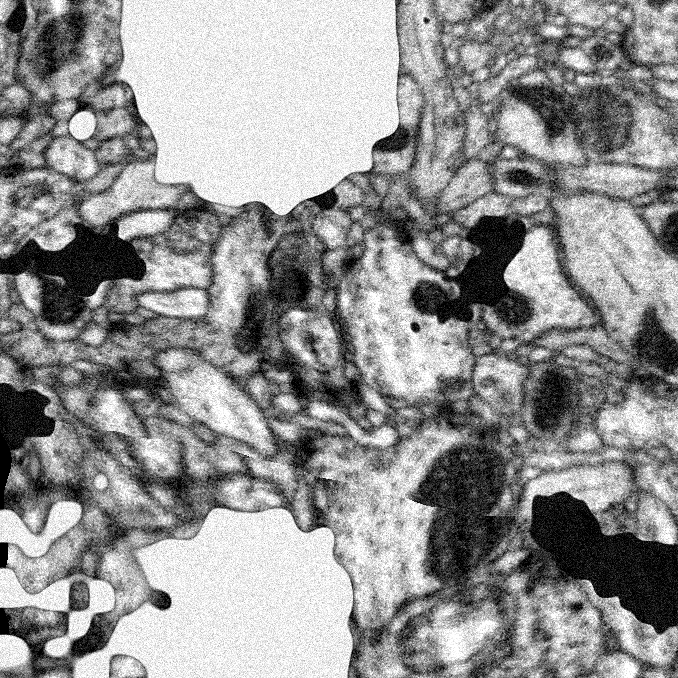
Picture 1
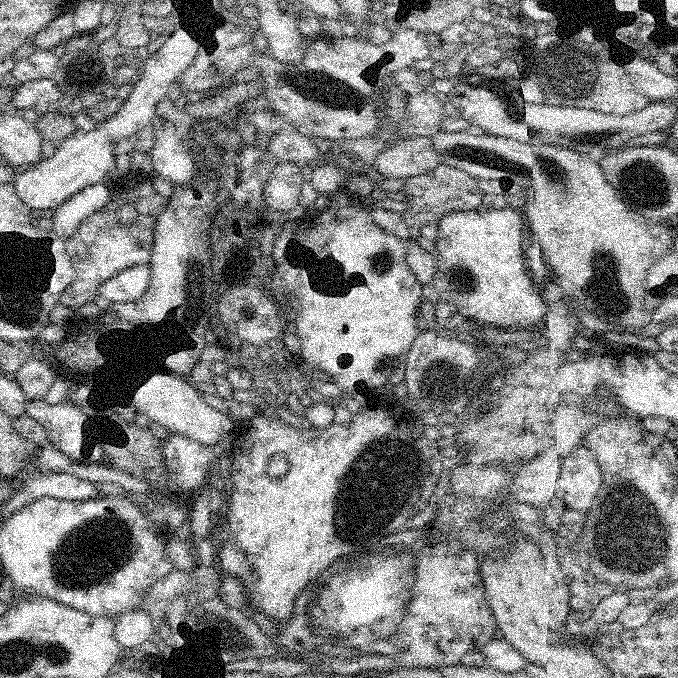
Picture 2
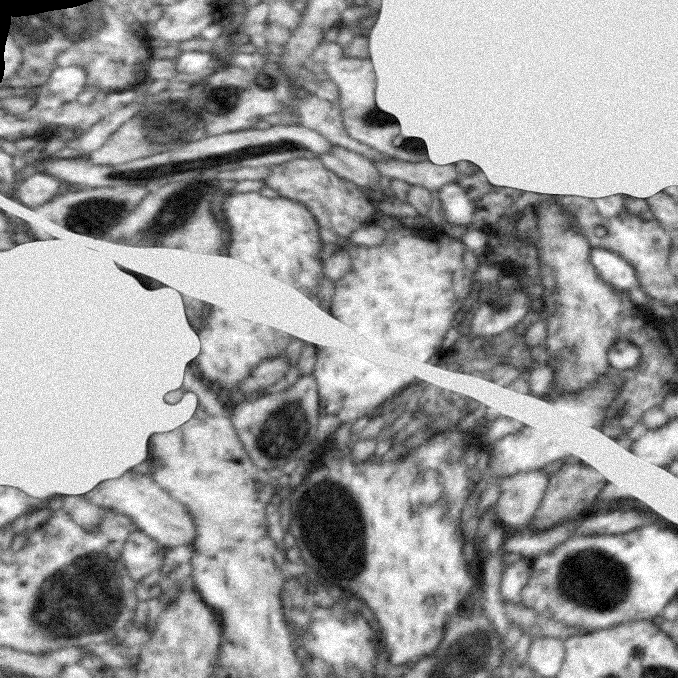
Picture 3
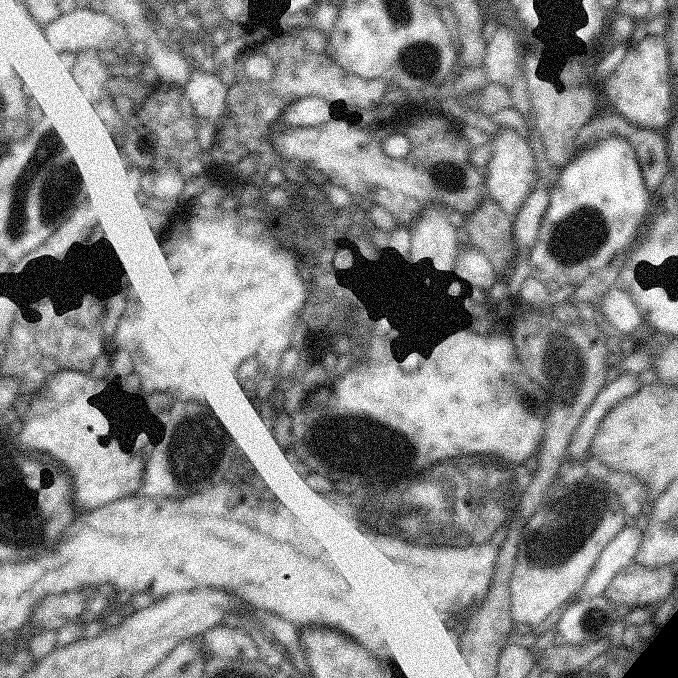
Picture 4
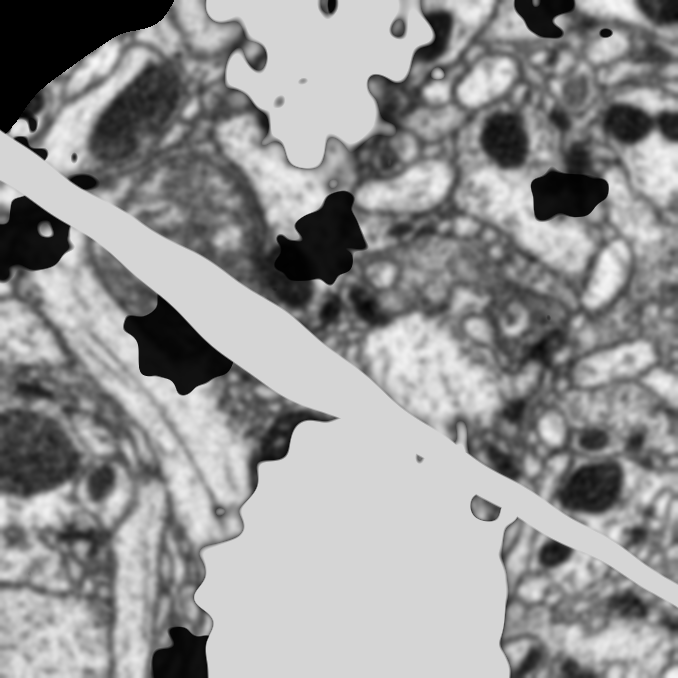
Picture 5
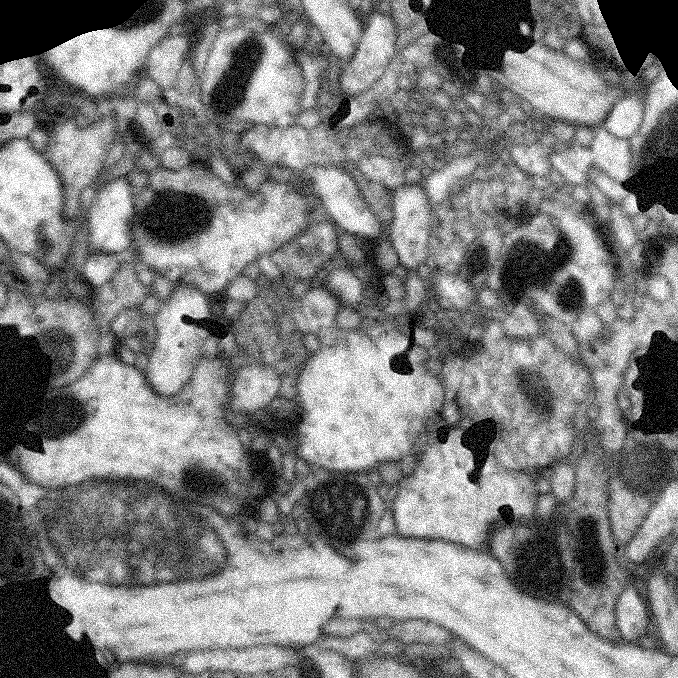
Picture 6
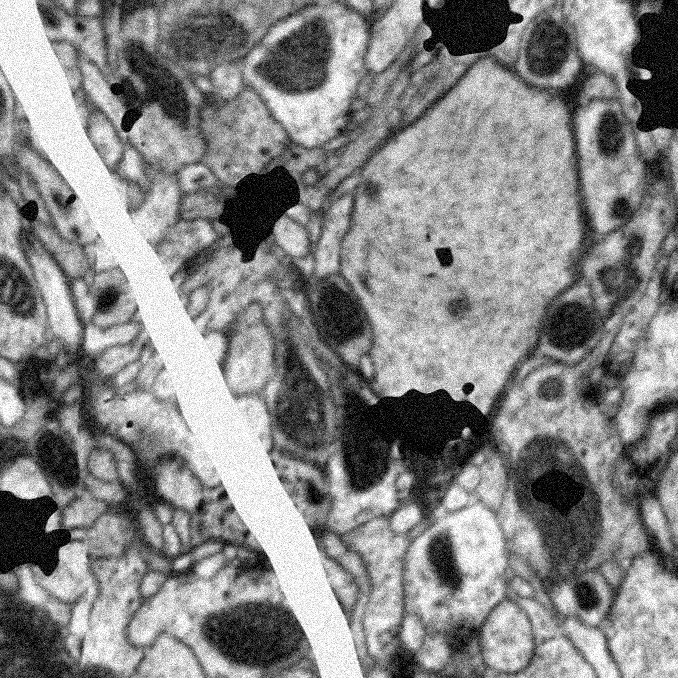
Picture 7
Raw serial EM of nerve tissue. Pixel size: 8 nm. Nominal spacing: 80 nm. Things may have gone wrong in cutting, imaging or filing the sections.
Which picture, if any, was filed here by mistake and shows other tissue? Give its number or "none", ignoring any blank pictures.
7

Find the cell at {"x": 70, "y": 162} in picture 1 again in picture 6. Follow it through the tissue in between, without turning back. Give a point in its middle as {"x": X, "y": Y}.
{"x": 375, "y": 51}

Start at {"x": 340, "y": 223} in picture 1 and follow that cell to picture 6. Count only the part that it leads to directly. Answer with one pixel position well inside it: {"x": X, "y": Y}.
{"x": 452, "y": 292}

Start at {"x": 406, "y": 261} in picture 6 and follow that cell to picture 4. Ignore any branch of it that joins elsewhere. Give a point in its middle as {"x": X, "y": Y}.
{"x": 206, "y": 93}

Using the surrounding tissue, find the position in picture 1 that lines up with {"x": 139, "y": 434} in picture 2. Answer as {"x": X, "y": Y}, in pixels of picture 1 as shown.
{"x": 231, "y": 462}

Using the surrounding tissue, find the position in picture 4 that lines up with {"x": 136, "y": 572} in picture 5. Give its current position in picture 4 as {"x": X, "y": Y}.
{"x": 115, "y": 657}

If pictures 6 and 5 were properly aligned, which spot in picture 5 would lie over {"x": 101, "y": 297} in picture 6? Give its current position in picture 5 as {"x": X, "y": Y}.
{"x": 405, "y": 108}

